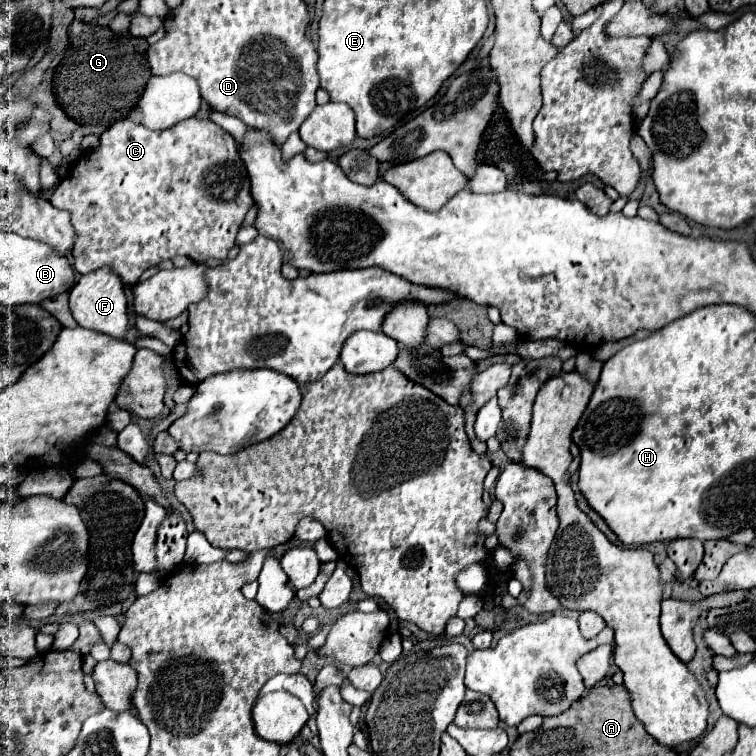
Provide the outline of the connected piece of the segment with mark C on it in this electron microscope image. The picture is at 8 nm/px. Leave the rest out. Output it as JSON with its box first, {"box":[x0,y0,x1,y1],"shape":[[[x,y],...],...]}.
{"box":[50,117,254,285],"shape":[[[192,117],[192,119],[186,119],[186,123],[176,123],[176,127],[170,127],[164,131],[152,131],[152,129],[146,129],[146,127],[132,123],[128,119],[120,119],[120,121],[112,123],[110,129],[106,129],[100,135],[100,145],[94,151],[86,151],[76,161],[70,163],[68,175],[54,189],[50,203],[58,209],[66,209],[72,215],[72,225],[74,225],[76,235],[78,235],[74,249],[72,249],[72,255],[74,255],[74,267],[78,273],[90,273],[90,271],[96,271],[104,265],[110,265],[122,277],[122,281],[126,285],[134,285],[146,269],[158,265],[160,261],[172,259],[176,255],[186,255],[196,263],[204,263],[210,257],[220,259],[220,261],[226,259],[228,251],[236,245],[236,233],[238,233],[238,229],[240,229],[240,225],[242,225],[242,221],[244,221],[244,217],[254,201],[250,197],[250,181],[248,181],[246,167],[236,151],[236,139],[232,139],[232,135],[228,135],[222,127],[218,127],[210,119]]]}

